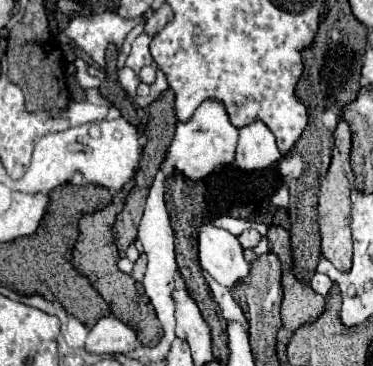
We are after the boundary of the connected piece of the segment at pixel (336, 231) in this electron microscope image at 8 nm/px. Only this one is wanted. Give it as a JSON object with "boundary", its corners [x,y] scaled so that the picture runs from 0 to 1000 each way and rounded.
{"boundary":[[[909,331],[903,352],[898,352],[898,407],[893,407],[893,434],[877,467],[871,495],[861,500],[861,533],[855,533],[855,637],[861,637],[861,686],[866,702],[877,713],[887,713],[909,740],[936,740],[941,735],[941,637],[946,650],[946,631],[936,626],[941,615],[941,511],[936,511],[936,489],[930,489],[930,456],[936,456],[936,413],[941,413],[941,358],[936,342],[925,331]]]}

